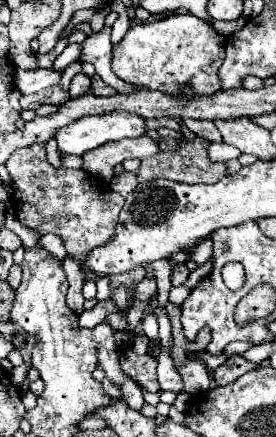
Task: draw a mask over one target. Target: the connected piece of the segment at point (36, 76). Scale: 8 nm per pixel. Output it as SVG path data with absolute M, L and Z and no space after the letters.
M40 68L40 70L18 70L16 72L16 88L22 94L34 94L40 92L52 84L58 84L62 78L62 72L54 68Z

